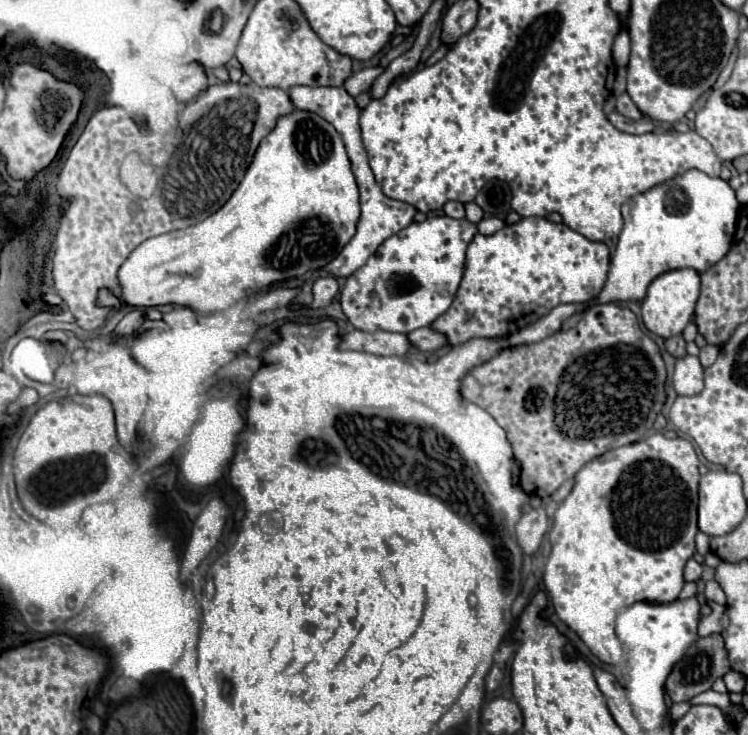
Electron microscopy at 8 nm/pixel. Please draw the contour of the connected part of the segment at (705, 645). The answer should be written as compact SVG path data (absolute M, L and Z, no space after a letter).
M710 634L706 638L698 638L688 650L686 656L674 664L668 680L666 680L666 692L672 698L672 702L688 702L688 698L706 692L712 688L714 680L724 676L730 670L728 654L724 650L724 640L720 634Z

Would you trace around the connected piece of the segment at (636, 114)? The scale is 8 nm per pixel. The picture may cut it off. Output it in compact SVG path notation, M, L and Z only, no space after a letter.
M620 94L620 96L616 98L616 110L618 110L622 116L632 118L632 120L642 118L642 112L634 106L634 102L630 100L630 96L628 96L628 94Z

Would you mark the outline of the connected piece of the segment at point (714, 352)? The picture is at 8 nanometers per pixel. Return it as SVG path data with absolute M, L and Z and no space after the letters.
M704 346L702 350L700 350L700 364L704 366L704 368L708 368L708 366L712 366L714 362L716 362L716 358L718 358L718 346Z

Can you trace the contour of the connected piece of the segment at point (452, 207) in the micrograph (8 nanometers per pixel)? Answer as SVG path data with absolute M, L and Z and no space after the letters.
M446 202L444 204L444 214L450 218L464 218L464 204L462 202Z

